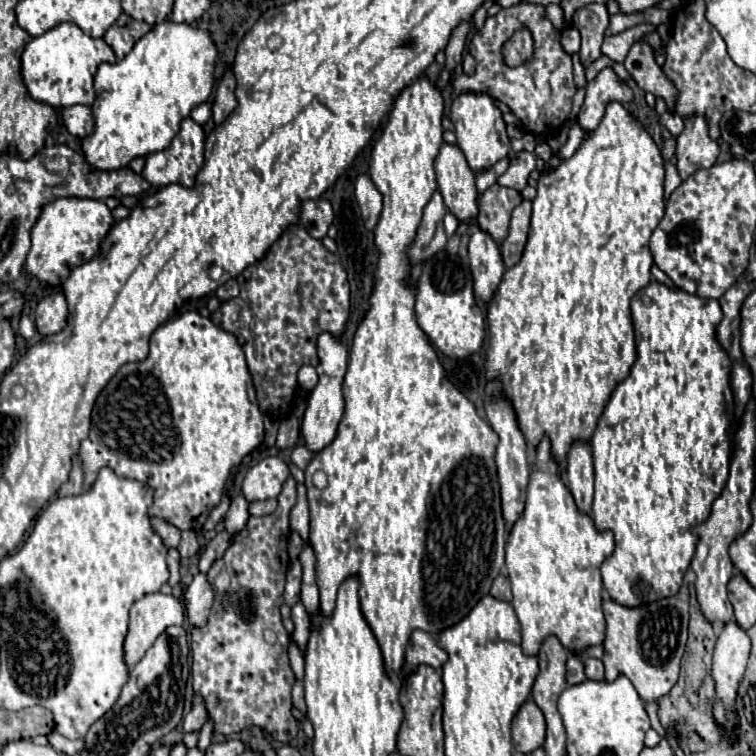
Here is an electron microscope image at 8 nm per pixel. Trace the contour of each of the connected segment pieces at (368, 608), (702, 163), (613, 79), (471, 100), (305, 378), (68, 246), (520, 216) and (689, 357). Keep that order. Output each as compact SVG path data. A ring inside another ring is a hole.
M419 76L417 80L413 80L413 84L405 86L393 100L393 108L389 112L387 124L383 128L381 138L375 142L373 152L371 152L371 168L369 168L369 176L373 180L373 184L377 186L377 190L383 194L383 212L379 218L379 224L375 228L375 244L381 252L379 256L379 268L377 268L377 282L375 282L375 290L371 294L371 310L367 312L365 320L359 324L355 338L353 338L353 346L351 346L351 354L349 354L349 368L345 374L345 382L343 382L343 396L345 396L345 414L339 422L339 430L335 440L321 452L317 452L313 456L313 460L309 462L309 466L305 468L305 486L307 486L307 500L309 500L309 516L311 516L311 530L309 530L309 542L311 548L315 552L317 558L317 568L315 568L315 576L317 576L317 586L319 586L319 612L321 616L331 616L333 608L335 608L335 600L337 600L337 588L351 576L359 578L359 600L361 600L361 612L367 620L367 624L371 626L379 646L381 646L381 654L383 654L383 662L387 668L389 676L395 676L401 672L403 664L405 664L405 646L409 642L409 636L413 630L425 630L433 636L439 636L445 628L451 628L453 624L461 622L473 608L475 604L489 594L493 580L499 576L503 564L505 564L505 522L501 516L501 500L499 500L499 482L497 482L497 468L495 468L495 448L497 448L497 434L493 432L493 428L477 416L475 406L447 380L443 366L439 364L439 358L433 350L433 346L429 344L425 332L417 326L415 320L415 288L407 286L409 280L409 262L405 258L405 250L411 244L411 240L415 238L417 226L421 222L421 214L425 204L429 202L429 198L433 196L433 192L437 190L437 180L435 180L435 158L437 152L443 146L443 112L445 110L445 100L443 100L443 92L441 88L437 88L437 84L433 80L429 80L427 76ZM323 470L327 474L327 488L319 490L313 486L311 476L313 472Z
M685 118L685 130L677 136L675 146L677 172L687 180L699 168L711 168L717 162L719 146L707 134L707 122L703 118Z
M605 68L597 74L595 80L591 80L585 88L585 102L577 114L577 124L581 126L581 130L585 134L593 132L593 128L597 128L597 124L603 118L605 106L613 100L619 102L629 102L633 98L633 92L629 90L629 86L625 82L619 80L619 76L611 70Z
M467 92L467 94L461 94L457 100L453 100L451 122L455 124L459 148L465 154L473 172L481 172L509 154L511 142L509 142L509 136L505 130L503 114L495 106L493 96L489 92Z
M303 366L301 370L299 370L299 384L301 384L301 388L305 390L305 392L311 392L313 388L315 388L315 384L317 384L317 370L313 368L313 366Z
M59 198L47 206L31 230L31 250L25 262L25 274L35 276L39 282L59 288L69 272L79 264L91 260L103 236L109 232L113 224L111 210L101 200L87 200L87 198Z
M523 200L513 212L511 212L511 226L509 226L509 236L503 240L499 246L505 268L515 266L521 260L523 248L527 244L527 234L529 234L529 218L531 218L531 202Z
M651 282L647 288L639 290L631 300L631 312L633 312L633 326L635 326L635 342L637 342L637 360L631 368L631 374L627 380L623 380L615 392L611 394L611 400L607 408L603 410L603 416L597 424L597 430L591 438L591 452L593 452L593 464L595 464L595 500L593 500L593 522L599 532L613 532L615 536L615 552L605 560L601 566L603 574L603 586L611 600L615 600L621 606L627 608L639 608L641 604L651 604L667 596L675 596L683 584L683 576L693 560L695 548L697 548L697 534L693 532L693 526L703 524L709 518L709 508L713 508L713 500L717 500L717 492L725 488L723 476L729 476L729 456L731 456L731 420L733 420L733 396L729 388L729 356L723 352L719 342L715 340L715 326L721 320L721 306L713 298L699 298L695 294L687 294L683 290L671 290L659 282Z

